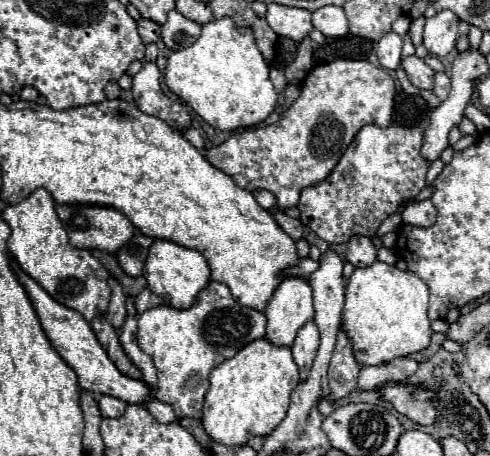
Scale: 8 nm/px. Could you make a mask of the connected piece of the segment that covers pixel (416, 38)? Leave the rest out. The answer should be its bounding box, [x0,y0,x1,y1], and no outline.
[410,16,426,46]

